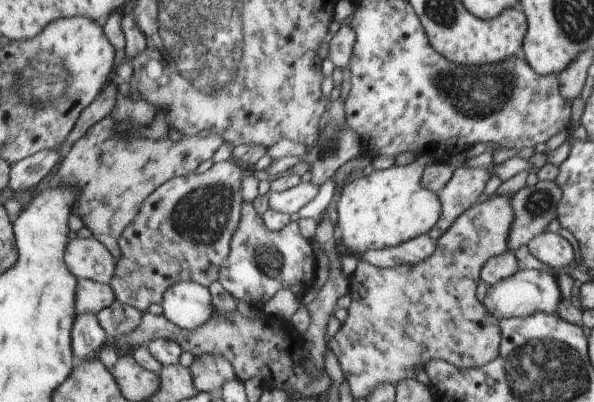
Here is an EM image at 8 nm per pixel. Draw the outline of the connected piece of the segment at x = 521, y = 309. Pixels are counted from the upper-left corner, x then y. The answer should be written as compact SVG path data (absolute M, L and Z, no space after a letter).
M532 269L518 270L513 276L490 285L483 300L483 304L500 322L502 319L526 317L537 312L555 314L559 302L561 302L561 292L553 275Z

